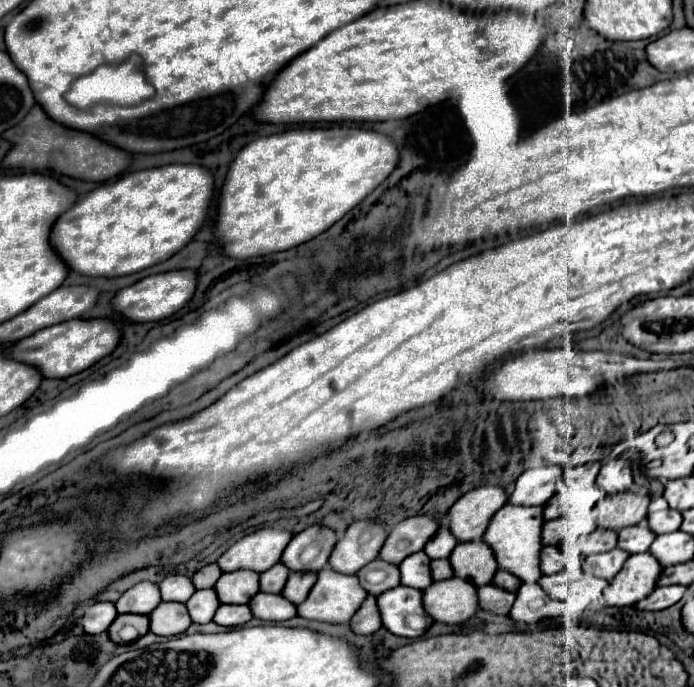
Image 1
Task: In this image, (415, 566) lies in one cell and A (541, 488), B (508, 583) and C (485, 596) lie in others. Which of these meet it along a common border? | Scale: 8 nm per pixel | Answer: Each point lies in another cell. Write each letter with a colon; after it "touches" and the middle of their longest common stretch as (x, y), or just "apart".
A: apart
B: apart
C: apart

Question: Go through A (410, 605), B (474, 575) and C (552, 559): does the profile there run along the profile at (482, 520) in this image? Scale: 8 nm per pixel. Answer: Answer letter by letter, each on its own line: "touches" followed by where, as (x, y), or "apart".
A: apart
B: touches (469, 541)
C: apart

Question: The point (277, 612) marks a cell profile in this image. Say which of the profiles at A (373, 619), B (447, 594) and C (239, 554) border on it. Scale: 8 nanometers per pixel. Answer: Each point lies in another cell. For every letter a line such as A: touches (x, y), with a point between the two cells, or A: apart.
A: apart
B: apart
C: apart

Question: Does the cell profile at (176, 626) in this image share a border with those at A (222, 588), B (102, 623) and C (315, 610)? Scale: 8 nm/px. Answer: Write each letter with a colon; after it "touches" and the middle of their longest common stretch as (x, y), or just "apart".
A: apart
B: apart
C: apart

